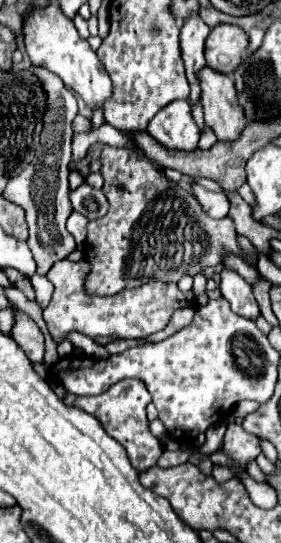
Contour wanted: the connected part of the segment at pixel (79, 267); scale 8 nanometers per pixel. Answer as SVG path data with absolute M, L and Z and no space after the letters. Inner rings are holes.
M64 259L54 263L52 269L46 273L46 277L54 283L56 291L54 291L52 301L43 310L43 318L48 331L52 333L54 341L58 341L58 343L64 341L70 331L84 333L102 345L120 341L120 339L148 337L152 333L162 331L168 325L168 321L176 309L182 309L188 303L194 305L194 301L196 301L192 291L188 297L178 289L176 283L162 283L162 281L152 281L138 289L124 289L118 295L106 297L89 295L84 288L89 271L90 265L86 259L77 262Z

